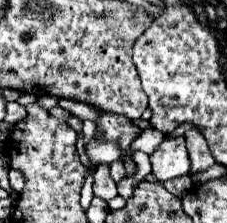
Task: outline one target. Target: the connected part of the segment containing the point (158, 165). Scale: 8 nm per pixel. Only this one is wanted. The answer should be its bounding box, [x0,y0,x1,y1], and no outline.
[150,137,190,181]

